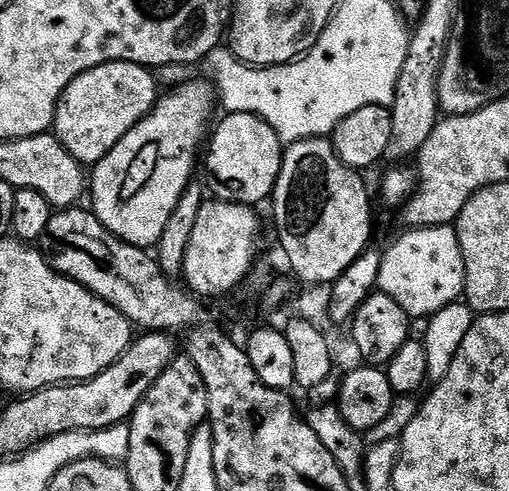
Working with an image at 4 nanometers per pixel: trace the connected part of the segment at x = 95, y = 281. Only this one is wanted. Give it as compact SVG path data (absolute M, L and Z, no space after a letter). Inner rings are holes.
M73 207L53 212L49 223L47 236L52 237L52 249L56 252L54 268L72 281L85 285L96 297L110 303L122 316L127 317L133 326L144 331L173 331L172 329L187 330L189 326L200 324L201 314L192 313L188 317L188 297L190 293L183 284L175 285L173 278L164 271L159 261L147 248L129 245L120 237L116 237L103 225L95 212L84 210L84 207Z

